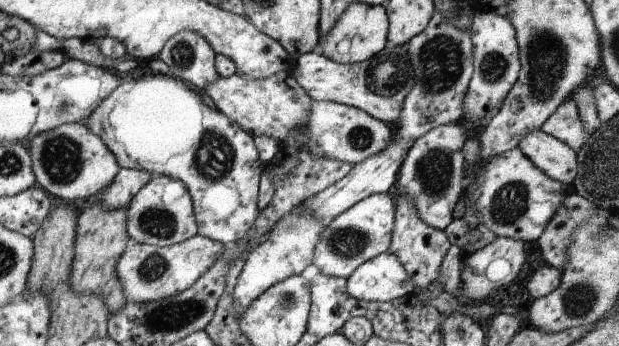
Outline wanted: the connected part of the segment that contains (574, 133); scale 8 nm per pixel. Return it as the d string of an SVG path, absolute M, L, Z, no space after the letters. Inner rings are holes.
M568 98L562 105L552 112L540 128L544 133L551 135L568 145L572 151L578 153L591 139L582 119L579 117L578 106L573 98Z

